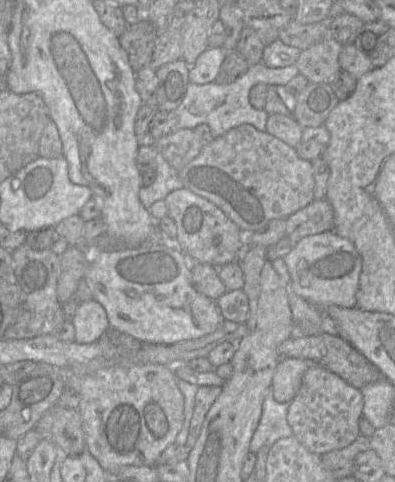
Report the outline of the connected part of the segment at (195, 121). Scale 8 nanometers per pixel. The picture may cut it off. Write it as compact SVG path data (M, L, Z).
M260 62L250 66L242 77L227 85L221 85L217 82L199 85L189 81L185 97L175 110L177 115L176 130L183 128L194 129L199 124L207 124L210 127L213 139L243 124L252 125L257 130L265 132L269 115L265 110L257 110L252 107L249 101L250 89L258 83L264 83L268 86L285 86L298 74L299 70L295 65L283 68L269 68Z

